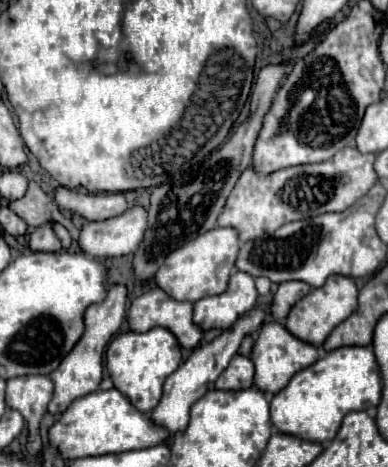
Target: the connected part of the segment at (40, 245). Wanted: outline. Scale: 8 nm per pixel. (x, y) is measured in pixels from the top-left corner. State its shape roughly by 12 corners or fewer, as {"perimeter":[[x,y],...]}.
{"perimeter":[[50,224],[30,234],[30,250],[60,252],[60,240]]}

